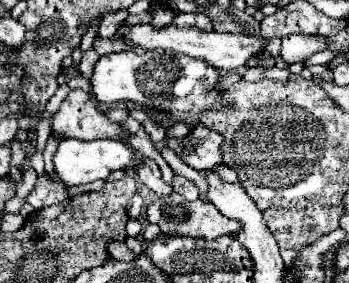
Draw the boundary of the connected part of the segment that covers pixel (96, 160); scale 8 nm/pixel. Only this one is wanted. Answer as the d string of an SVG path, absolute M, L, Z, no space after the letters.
M67 138L59 144L55 156L53 156L53 168L59 180L69 188L69 186L79 186L87 182L95 182L99 178L107 178L107 174L115 170L125 170L135 164L135 154L129 148L127 142L121 140L75 140Z

